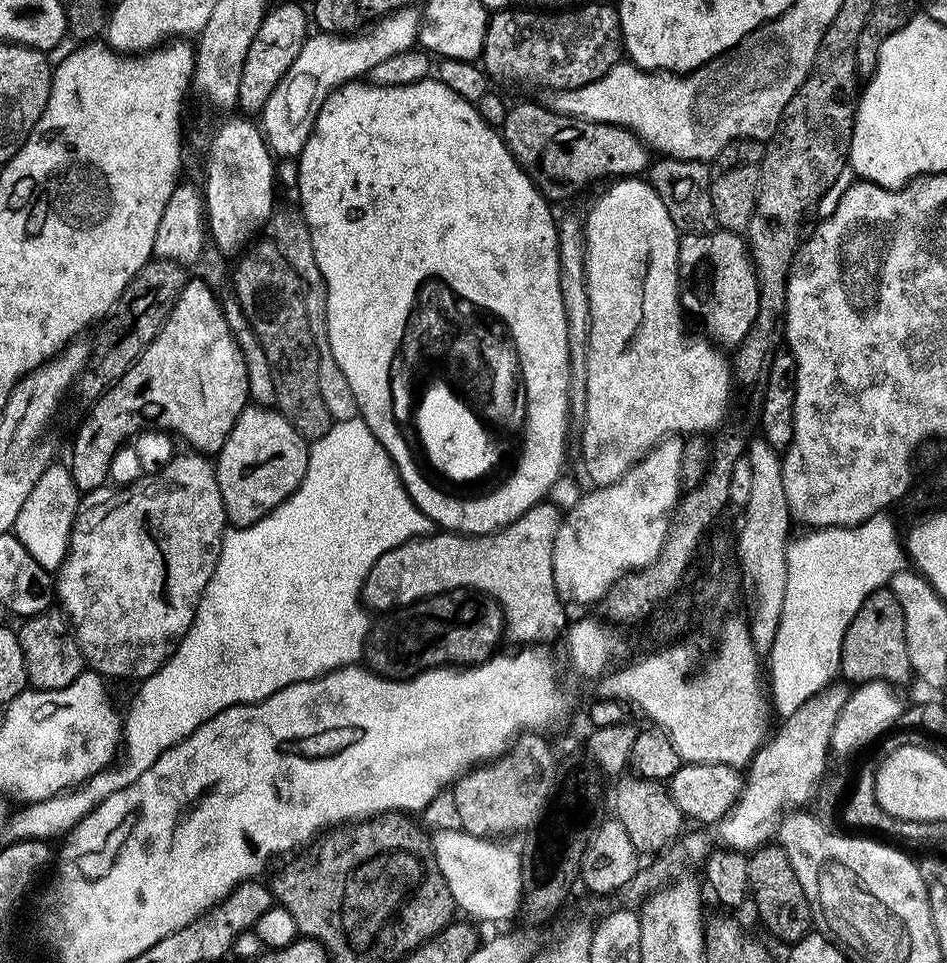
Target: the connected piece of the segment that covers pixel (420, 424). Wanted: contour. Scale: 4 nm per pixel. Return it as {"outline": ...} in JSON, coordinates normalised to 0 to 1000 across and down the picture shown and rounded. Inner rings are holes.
{"outline":[[[459,81],[437,84],[431,88],[399,88],[388,85],[369,85],[360,91],[355,91],[338,111],[338,117],[334,124],[334,130],[329,132],[327,143],[315,163],[317,169],[317,212],[316,219],[321,222],[321,229],[327,239],[327,247],[332,255],[332,268],[336,272],[338,290],[344,300],[342,321],[344,322],[344,340],[348,363],[353,363],[353,376],[357,376],[361,388],[370,397],[370,405],[374,405],[374,413],[378,413],[380,423],[379,435],[391,442],[391,447],[403,459],[403,463],[410,469],[410,475],[418,481],[418,487],[422,493],[422,499],[433,513],[433,517],[454,538],[457,545],[467,547],[477,555],[492,557],[513,557],[517,552],[526,552],[529,548],[543,542],[555,530],[571,522],[574,515],[587,503],[591,489],[596,486],[596,468],[600,465],[600,432],[602,433],[602,408],[604,405],[604,377],[602,376],[602,355],[600,354],[600,331],[598,330],[598,318],[593,312],[593,297],[591,296],[591,243],[589,240],[588,225],[583,225],[580,209],[574,207],[571,199],[564,194],[562,186],[547,172],[547,168],[539,160],[539,156],[532,151],[532,142],[525,134],[518,133],[505,118],[503,109],[484,102],[479,93],[471,93],[467,85]]]}

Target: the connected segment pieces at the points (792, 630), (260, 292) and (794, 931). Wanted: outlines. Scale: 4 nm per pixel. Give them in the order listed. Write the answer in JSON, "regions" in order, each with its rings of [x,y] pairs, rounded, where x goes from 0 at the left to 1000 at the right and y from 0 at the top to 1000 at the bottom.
{"regions":[[[[937,533],[917,536],[908,543],[860,548],[845,558],[837,558],[831,569],[830,618],[827,622],[823,654],[811,677],[813,683],[813,727],[816,736],[831,746],[853,727],[859,726],[870,710],[886,697],[889,665],[909,627],[927,612],[937,610],[944,595],[959,588],[958,572],[948,561],[943,542]]],[[[280,247],[276,253],[269,253],[252,267],[254,270],[249,274],[247,306],[272,355],[277,355],[277,363],[281,363],[285,388],[289,388],[290,423],[328,459],[340,455],[353,437],[336,405],[336,359],[332,359],[332,347],[325,337],[323,299],[306,272],[298,268],[298,260],[294,260],[290,249]]],[[[812,874],[795,884],[789,890],[791,901],[791,918],[790,925],[792,935],[798,938],[798,947],[803,950],[803,955],[820,972],[824,976],[829,976],[829,981],[835,982],[842,976],[852,972],[860,960],[860,944],[855,941],[855,937],[851,933],[851,928],[847,924],[847,916],[843,916],[843,908],[838,908],[838,899],[834,895],[834,891],[830,887],[830,883],[825,881],[823,875]]]]}

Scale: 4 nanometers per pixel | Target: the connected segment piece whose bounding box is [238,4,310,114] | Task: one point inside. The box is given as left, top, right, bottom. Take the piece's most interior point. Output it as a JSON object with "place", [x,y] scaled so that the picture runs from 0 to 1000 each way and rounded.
{"place":[300,30]}

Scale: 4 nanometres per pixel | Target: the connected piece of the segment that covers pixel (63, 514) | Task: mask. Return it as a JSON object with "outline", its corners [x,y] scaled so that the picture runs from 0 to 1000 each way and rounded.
{"outline":[[[56,484],[46,490],[41,503],[34,510],[34,518],[25,524],[19,534],[15,555],[36,575],[36,584],[52,592],[62,590],[72,573],[72,564],[76,553],[76,543],[80,537],[87,512],[76,498],[75,489],[71,485]]]}

